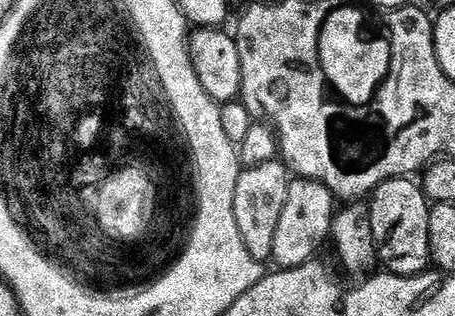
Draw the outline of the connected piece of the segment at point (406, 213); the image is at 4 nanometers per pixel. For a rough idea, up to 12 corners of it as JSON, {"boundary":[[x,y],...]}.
{"boundary":[[386,180],[369,197],[370,223],[394,224],[377,263],[397,276],[431,267],[431,201],[421,183]]}

